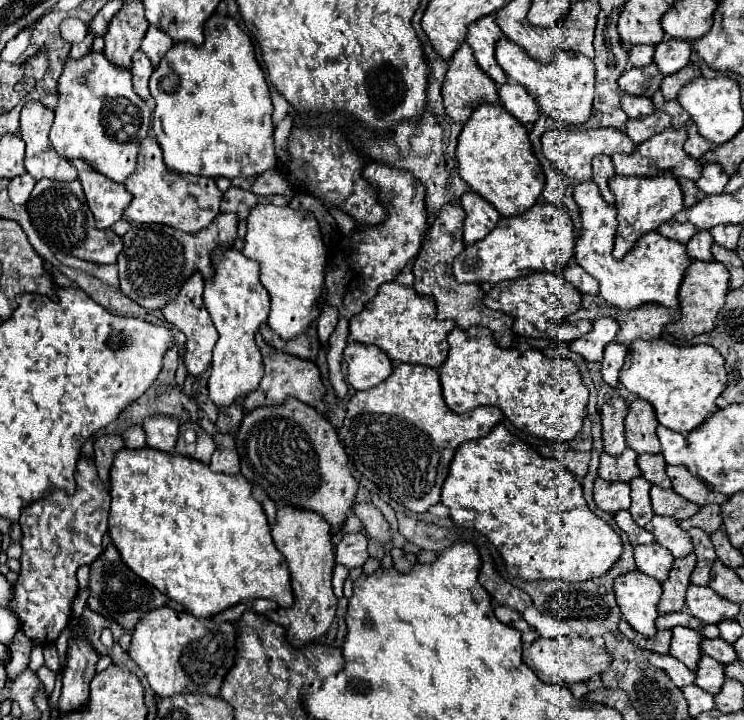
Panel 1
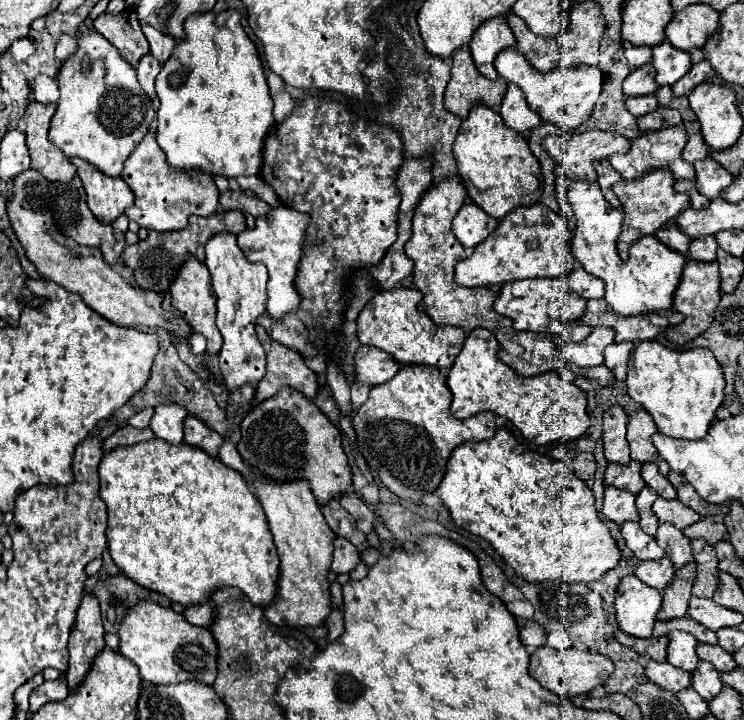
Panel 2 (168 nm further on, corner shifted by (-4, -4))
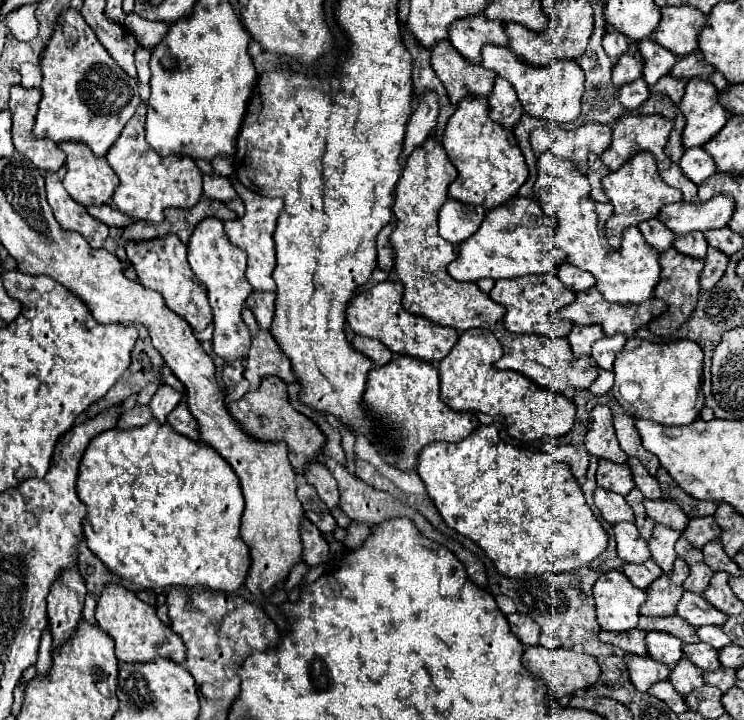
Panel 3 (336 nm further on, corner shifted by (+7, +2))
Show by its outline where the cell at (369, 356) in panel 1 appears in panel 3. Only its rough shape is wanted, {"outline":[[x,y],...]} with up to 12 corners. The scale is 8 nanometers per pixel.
{"outline":[[354,336],[352,346],[384,366],[392,358],[382,342]]}

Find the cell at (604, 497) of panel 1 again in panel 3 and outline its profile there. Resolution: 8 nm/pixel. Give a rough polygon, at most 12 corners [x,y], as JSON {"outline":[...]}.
{"outline":[[596,488],[594,504],[610,524],[634,522],[624,496]]}

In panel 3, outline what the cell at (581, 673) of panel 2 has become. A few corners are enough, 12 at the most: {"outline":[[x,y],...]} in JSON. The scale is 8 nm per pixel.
{"outline":[[528,646],[522,664],[554,698],[600,676],[594,656]]}

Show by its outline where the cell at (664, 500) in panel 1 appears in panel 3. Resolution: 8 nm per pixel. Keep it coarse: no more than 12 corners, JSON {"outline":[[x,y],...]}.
{"outline":[[644,500],[648,516],[684,530],[688,516],[676,502]]}

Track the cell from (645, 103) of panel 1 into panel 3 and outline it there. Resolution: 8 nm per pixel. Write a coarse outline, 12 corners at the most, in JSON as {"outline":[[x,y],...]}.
{"outline":[[638,78],[622,86],[620,104],[636,110],[648,96],[648,84]]}

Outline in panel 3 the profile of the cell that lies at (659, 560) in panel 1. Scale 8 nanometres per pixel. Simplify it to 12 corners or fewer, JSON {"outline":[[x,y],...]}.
{"outline":[[650,558],[624,564],[624,574],[636,588],[648,588],[660,574]]}

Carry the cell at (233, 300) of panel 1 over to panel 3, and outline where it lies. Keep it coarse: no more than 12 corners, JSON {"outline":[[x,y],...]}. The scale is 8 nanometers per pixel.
{"outline":[[218,218],[200,222],[188,262],[206,286],[214,352],[244,360],[250,334],[240,316],[252,292],[246,254]]}

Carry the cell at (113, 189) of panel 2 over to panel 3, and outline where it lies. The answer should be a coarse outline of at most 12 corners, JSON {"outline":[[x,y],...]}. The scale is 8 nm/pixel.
{"outline":[[60,144],[62,184],[82,206],[106,204],[120,184],[88,146]]}

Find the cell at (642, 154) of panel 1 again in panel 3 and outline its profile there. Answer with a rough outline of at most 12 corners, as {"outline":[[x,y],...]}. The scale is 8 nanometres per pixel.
{"outline":[[624,114],[600,160],[614,172],[636,152],[670,168],[664,146],[674,122]]}

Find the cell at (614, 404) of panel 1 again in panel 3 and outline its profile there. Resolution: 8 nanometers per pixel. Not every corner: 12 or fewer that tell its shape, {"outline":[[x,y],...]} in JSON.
{"outline":[[608,406],[592,408],[584,446],[596,458],[618,464],[618,446]]}

